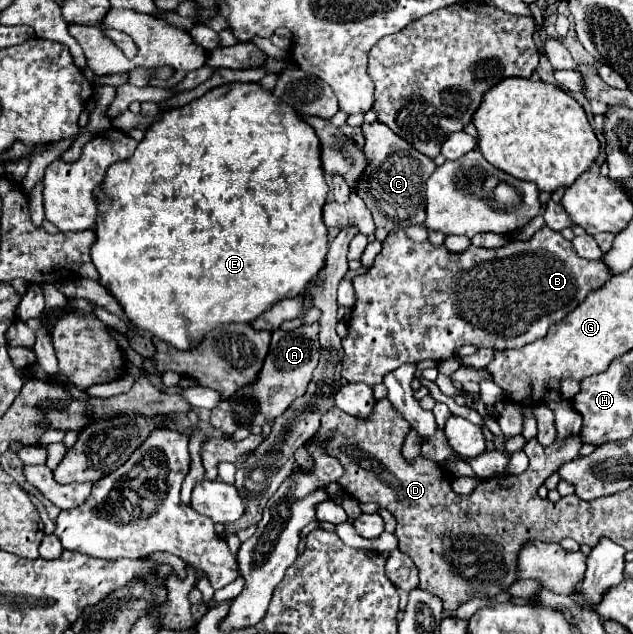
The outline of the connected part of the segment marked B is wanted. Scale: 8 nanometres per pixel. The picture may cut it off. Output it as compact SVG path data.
M543 226L539 228L529 240L509 240L503 248L493 248L493 250L487 250L487 248L475 248L475 246L469 246L467 252L461 252L461 254L453 254L453 252L447 252L445 244L435 248L429 240L425 242L415 242L411 240L409 236L405 236L405 230L403 228L393 228L389 232L389 236L383 240L383 250L381 254L375 258L373 266L363 274L363 276L355 276L353 278L353 288L355 288L355 306L351 308L351 318L347 320L347 336L341 340L341 346L343 346L343 378L347 378L349 382L365 382L367 386L375 386L383 380L383 376L395 368L399 368L401 364L417 364L421 360L435 360L435 362L443 362L443 360L449 360L455 356L457 348L465 346L465 344L473 344L477 348L493 348L493 350L505 350L505 348L521 348L541 336L547 334L547 326L563 320L573 308L577 308L587 292L591 290L597 290L599 286L603 286L607 280L611 278L607 266L601 262L601 260L583 260L577 256L577 252L573 252L573 244L569 240L565 240L559 232Z

